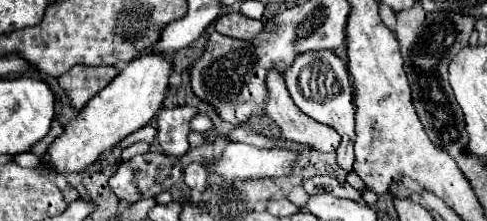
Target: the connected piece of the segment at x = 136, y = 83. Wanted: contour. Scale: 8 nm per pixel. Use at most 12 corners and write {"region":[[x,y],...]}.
{"region":[[131,60],[47,148],[75,174],[147,126],[171,64]]}

